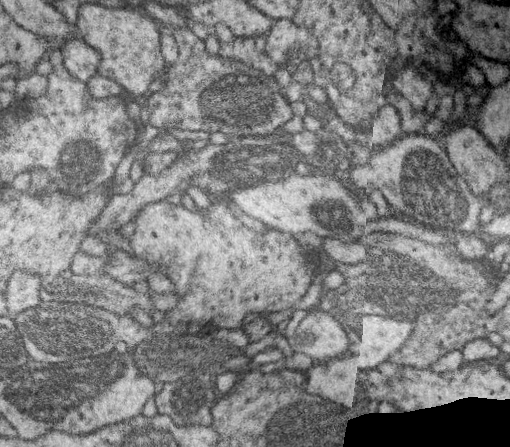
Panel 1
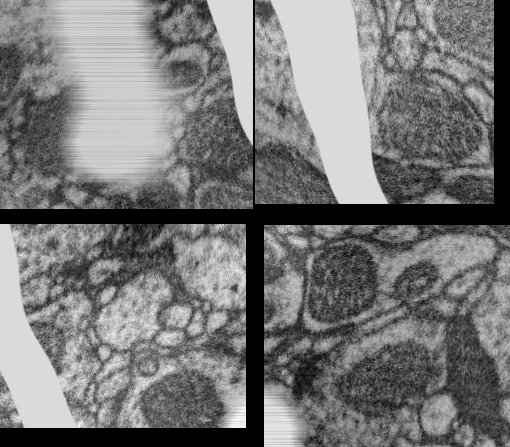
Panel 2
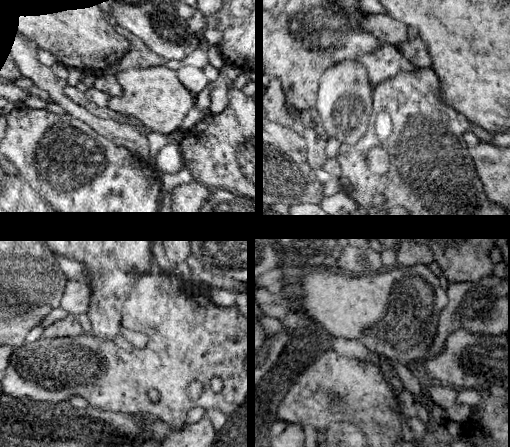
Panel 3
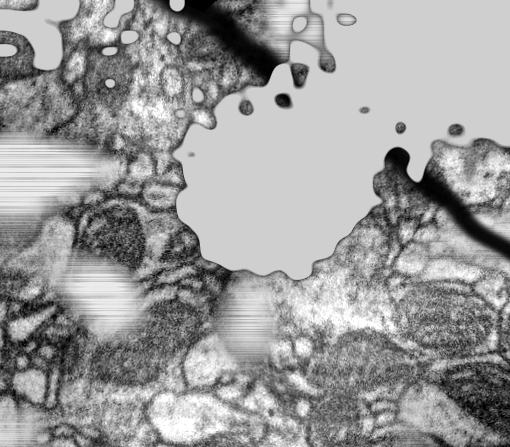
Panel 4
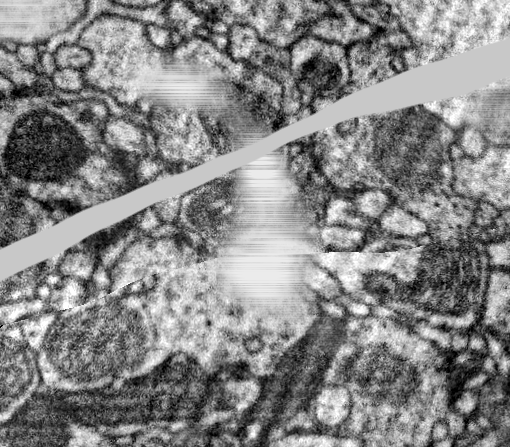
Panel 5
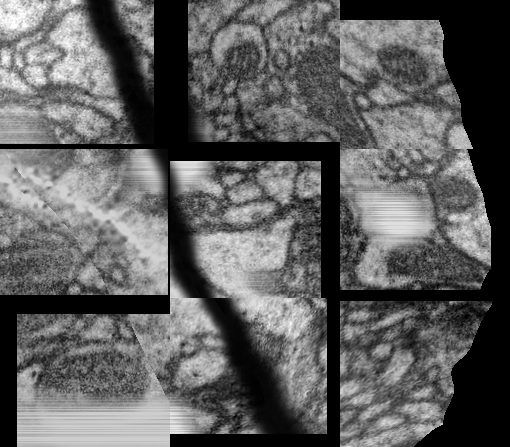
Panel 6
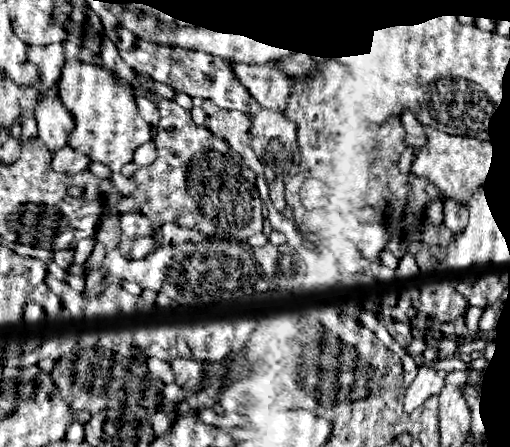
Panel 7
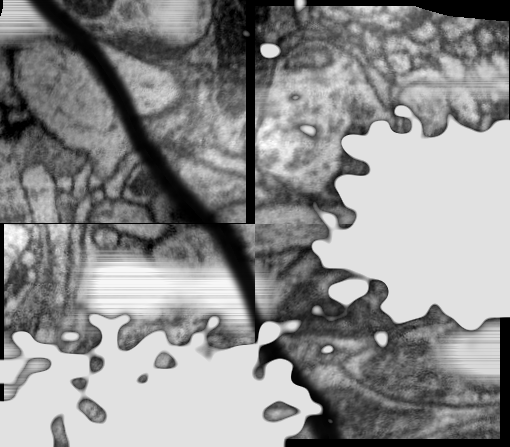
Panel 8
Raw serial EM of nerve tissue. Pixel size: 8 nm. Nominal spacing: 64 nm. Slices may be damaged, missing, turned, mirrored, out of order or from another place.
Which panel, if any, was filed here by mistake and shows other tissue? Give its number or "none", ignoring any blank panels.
8

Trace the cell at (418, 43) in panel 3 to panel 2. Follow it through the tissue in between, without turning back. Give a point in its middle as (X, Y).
(152, 13)

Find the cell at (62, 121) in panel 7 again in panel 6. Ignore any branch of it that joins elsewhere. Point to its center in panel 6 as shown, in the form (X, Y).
(43, 53)

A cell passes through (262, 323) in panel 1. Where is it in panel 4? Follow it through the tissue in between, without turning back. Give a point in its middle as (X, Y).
(280, 353)

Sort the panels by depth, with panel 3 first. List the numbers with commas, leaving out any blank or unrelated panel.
3, 6, 5, 2, 4, 7, 1

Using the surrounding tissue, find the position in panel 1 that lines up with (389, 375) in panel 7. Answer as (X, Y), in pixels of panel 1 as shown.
(465, 289)

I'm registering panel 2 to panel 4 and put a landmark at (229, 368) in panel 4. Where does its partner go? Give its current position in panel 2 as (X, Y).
(457, 417)

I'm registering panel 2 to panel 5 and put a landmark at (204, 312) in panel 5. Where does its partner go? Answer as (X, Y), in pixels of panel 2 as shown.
(268, 100)

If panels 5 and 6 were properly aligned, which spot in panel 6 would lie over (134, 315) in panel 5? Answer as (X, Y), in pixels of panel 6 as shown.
(130, 364)

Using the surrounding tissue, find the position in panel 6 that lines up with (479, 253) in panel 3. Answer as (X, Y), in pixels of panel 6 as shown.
(381, 163)

